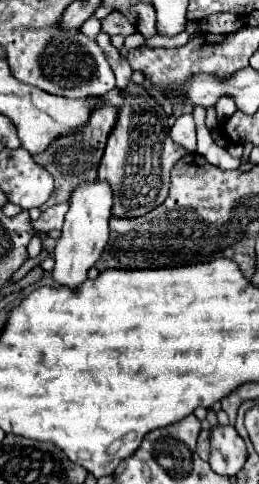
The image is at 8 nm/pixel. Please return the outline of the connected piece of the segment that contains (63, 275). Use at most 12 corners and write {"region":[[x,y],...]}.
{"region":[[73,192],[53,280],[77,290],[109,240],[113,192]]}

